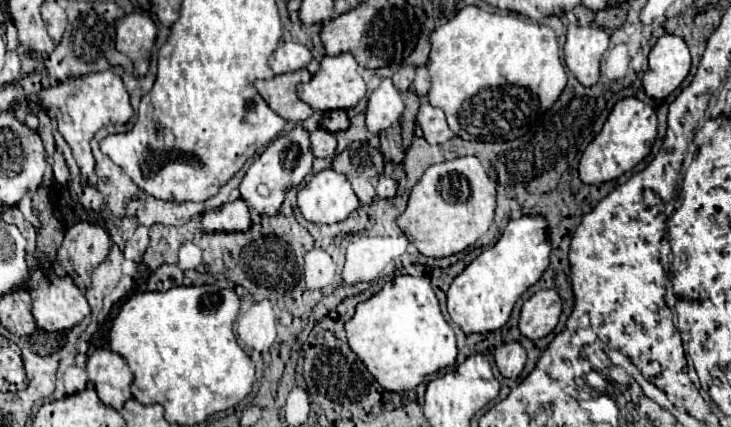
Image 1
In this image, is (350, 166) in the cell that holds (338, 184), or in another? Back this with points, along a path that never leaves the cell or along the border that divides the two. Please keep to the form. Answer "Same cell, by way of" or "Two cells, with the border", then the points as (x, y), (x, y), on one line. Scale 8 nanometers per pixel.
Two cells, with the border (333, 168), (347, 176), (357, 198), (360, 200), (360, 205)

